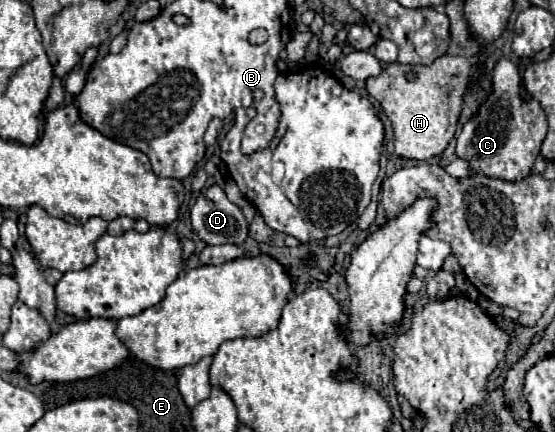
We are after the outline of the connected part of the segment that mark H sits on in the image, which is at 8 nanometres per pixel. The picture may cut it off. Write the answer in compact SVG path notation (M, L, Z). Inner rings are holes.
M442 55L432 65L388 65L378 77L366 79L366 91L380 101L394 127L394 149L404 159L438 157L454 139L462 113L462 97L470 83L472 63L466 57Z

